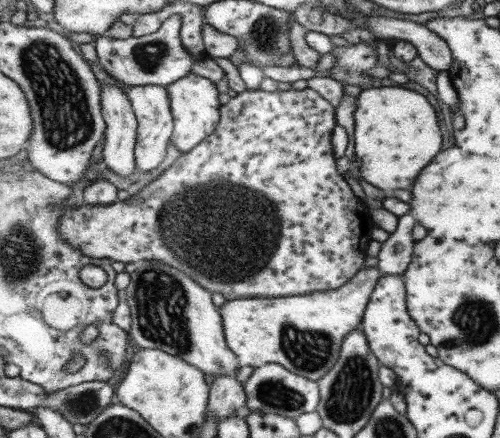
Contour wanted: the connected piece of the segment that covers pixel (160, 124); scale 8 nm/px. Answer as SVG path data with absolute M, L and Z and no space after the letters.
M152 84L131 87L127 94L133 103L139 121L136 147L137 169L138 171L149 172L156 169L164 161L168 146L172 144L175 119L169 88Z

